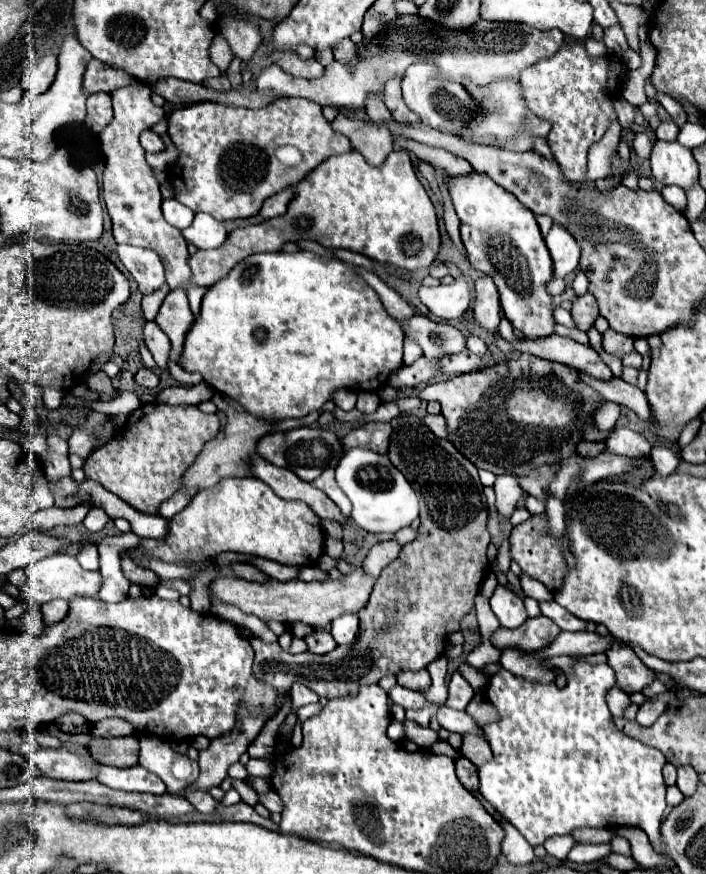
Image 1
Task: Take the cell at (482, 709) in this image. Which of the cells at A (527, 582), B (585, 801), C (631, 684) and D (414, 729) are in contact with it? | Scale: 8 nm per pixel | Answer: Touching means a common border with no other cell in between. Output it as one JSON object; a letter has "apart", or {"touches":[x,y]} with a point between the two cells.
{"A":"apart","B":{"touches":[492,708]},"C":"apart","D":"apart"}

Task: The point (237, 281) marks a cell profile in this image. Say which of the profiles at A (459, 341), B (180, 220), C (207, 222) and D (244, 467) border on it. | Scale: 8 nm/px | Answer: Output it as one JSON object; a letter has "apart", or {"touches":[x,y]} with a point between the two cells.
{"A":{"touches":[401,329]},"B":"apart","C":"apart","D":{"touches":[244,407]}}

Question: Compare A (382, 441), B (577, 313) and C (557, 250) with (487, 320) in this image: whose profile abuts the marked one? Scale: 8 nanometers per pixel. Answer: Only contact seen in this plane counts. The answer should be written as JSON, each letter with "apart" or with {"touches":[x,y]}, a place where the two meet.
{"A":"apart","B":"apart","C":"apart"}

